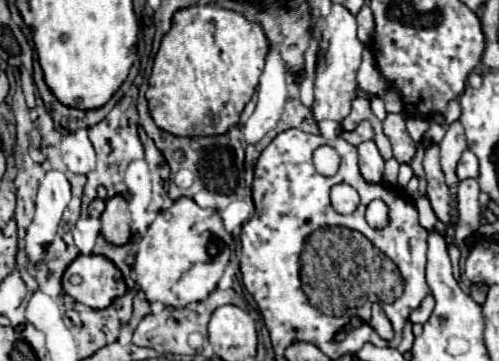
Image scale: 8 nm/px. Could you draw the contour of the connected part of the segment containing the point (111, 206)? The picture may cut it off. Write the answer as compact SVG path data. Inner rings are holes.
M111 197L101 215L101 235L111 245L125 245L131 241L131 213L123 197Z

